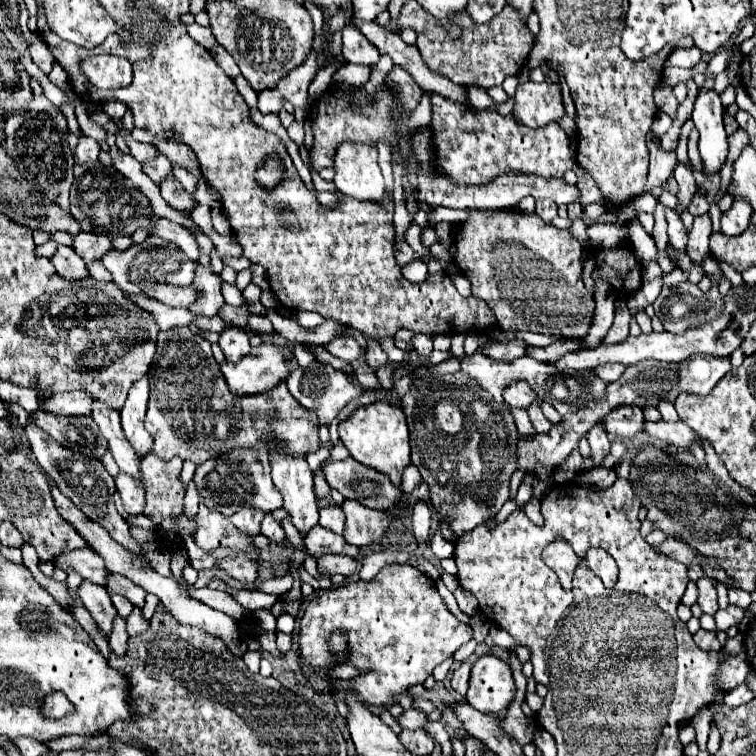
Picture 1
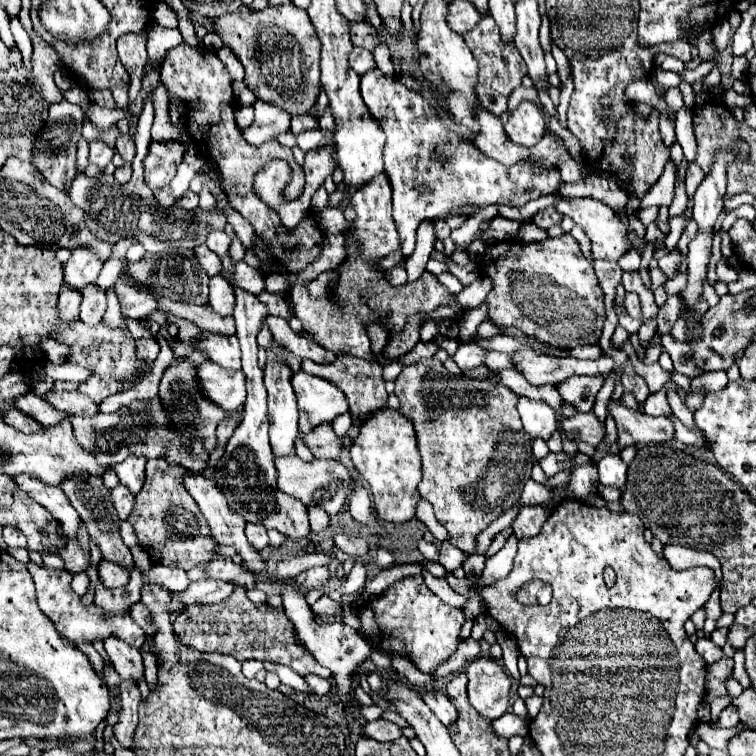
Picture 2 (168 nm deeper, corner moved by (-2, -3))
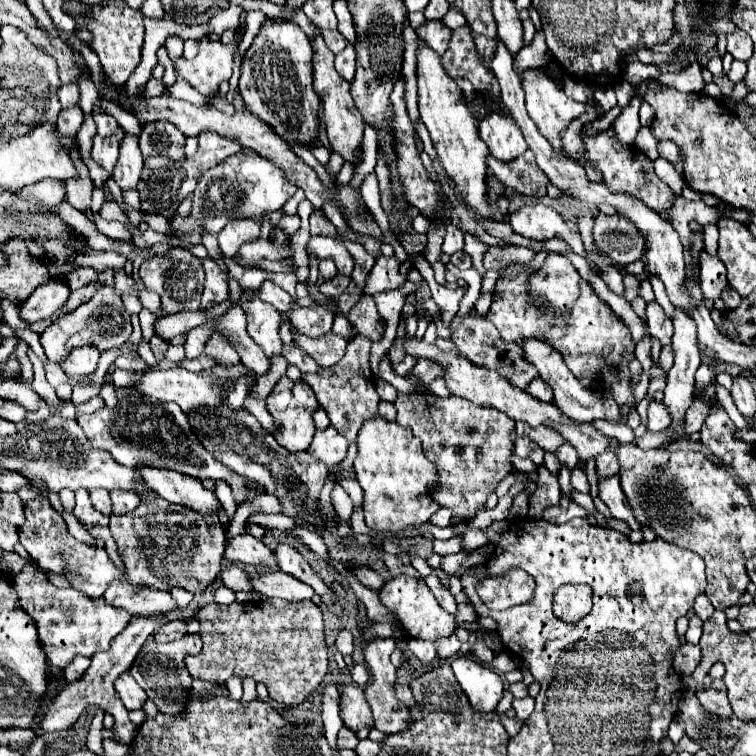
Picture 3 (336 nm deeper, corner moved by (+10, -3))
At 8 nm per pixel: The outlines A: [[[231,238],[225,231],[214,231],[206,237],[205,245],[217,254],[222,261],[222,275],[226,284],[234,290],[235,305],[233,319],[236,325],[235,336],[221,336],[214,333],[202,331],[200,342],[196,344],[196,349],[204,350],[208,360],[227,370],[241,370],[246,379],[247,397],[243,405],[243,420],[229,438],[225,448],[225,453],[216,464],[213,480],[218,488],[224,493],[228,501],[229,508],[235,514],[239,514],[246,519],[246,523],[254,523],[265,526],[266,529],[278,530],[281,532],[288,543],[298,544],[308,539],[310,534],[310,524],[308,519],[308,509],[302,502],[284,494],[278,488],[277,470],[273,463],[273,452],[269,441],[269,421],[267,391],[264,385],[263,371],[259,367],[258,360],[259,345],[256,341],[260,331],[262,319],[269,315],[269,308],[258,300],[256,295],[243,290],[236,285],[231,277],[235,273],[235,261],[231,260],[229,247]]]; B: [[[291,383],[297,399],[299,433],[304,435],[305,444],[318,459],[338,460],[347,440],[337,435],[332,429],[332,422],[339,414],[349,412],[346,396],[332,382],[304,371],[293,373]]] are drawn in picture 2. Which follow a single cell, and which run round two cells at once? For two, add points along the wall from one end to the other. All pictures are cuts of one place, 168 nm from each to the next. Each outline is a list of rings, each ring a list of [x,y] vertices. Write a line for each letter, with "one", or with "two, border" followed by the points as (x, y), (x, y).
A: two, border (236, 335), (240, 348), (241, 369)
B: two, border (331, 423), (322, 423), (304, 435)

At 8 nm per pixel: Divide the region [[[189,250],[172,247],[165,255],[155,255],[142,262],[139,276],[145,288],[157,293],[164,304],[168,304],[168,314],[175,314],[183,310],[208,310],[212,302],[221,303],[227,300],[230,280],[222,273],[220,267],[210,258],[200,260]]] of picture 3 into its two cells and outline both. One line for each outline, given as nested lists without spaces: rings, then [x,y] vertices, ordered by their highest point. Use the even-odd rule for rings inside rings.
[[[172,247],[165,255],[155,255],[153,258],[142,262],[139,276],[145,288],[157,293],[164,304],[168,304],[168,314],[175,314],[183,310],[200,310],[205,272],[202,261],[192,255],[189,250]]]
[[[204,258],[201,261],[205,272],[205,280],[200,309],[206,311],[212,302],[221,303],[227,300],[231,282],[212,259]]]

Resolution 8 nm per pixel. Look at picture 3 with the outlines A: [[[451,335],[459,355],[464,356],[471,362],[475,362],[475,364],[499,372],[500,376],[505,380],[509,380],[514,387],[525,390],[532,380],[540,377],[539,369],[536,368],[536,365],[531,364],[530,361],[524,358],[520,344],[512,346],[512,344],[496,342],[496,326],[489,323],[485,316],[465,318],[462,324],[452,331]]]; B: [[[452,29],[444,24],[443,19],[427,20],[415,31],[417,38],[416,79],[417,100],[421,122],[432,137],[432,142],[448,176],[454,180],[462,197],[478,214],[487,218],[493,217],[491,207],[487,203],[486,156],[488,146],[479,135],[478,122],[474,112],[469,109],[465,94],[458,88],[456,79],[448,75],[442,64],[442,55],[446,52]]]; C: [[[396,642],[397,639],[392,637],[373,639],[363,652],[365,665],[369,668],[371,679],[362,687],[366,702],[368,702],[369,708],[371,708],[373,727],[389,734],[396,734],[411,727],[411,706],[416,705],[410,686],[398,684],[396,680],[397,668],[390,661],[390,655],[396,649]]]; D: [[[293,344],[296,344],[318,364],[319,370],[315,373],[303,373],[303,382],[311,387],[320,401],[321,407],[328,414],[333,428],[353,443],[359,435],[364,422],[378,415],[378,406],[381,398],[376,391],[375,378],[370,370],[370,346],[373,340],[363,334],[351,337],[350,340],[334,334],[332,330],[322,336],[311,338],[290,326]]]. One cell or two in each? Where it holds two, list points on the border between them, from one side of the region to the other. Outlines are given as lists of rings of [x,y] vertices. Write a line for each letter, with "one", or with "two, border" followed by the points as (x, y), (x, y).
A: one
B: two, border (418, 37), (421, 37), (441, 55)
C: two, border (396, 682), (394, 687), (395, 694), (410, 707)
D: two, border (349, 340), (343, 357), (338, 362), (330, 366), (319, 367)

